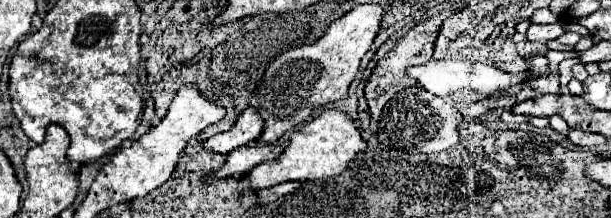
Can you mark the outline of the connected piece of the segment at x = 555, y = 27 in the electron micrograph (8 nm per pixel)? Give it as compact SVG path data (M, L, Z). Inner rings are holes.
M560 18L556 24L532 24L528 28L526 36L528 36L530 42L548 44L550 40L556 40L556 38L560 38L566 32L566 28L564 28L566 22L568 22L568 18Z

